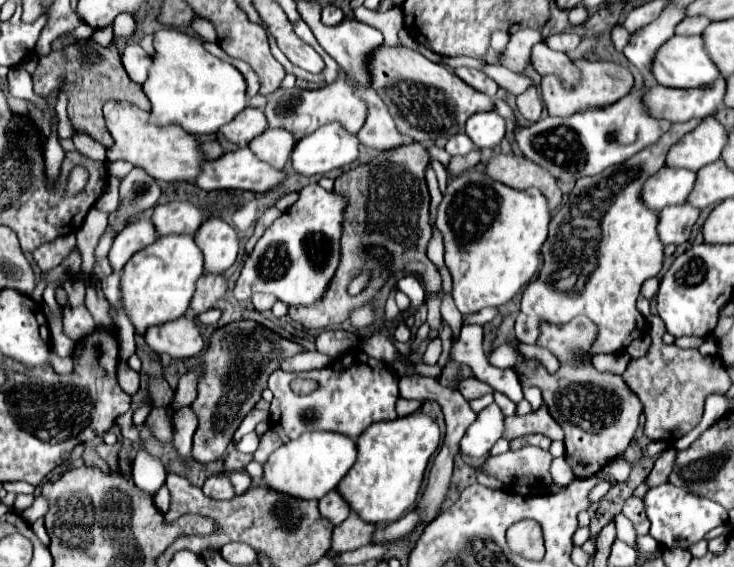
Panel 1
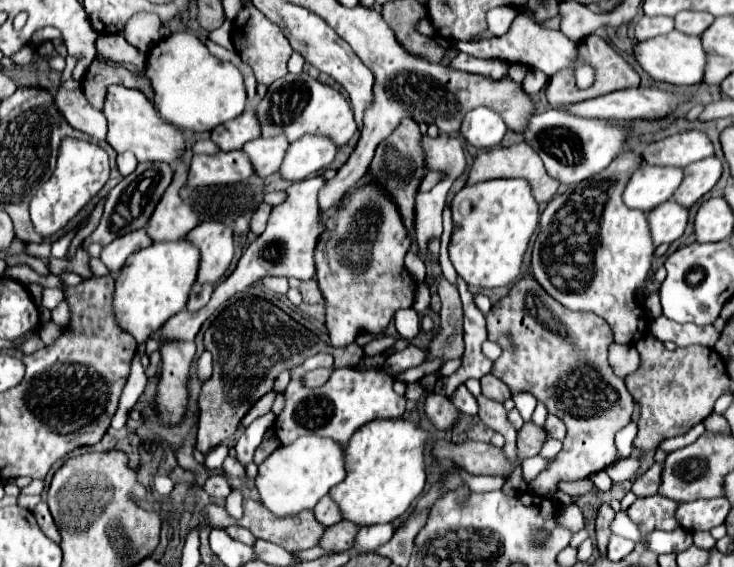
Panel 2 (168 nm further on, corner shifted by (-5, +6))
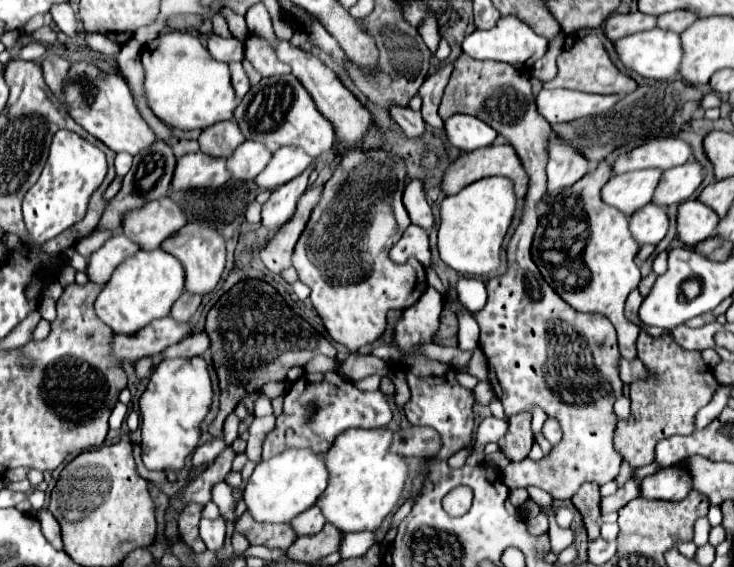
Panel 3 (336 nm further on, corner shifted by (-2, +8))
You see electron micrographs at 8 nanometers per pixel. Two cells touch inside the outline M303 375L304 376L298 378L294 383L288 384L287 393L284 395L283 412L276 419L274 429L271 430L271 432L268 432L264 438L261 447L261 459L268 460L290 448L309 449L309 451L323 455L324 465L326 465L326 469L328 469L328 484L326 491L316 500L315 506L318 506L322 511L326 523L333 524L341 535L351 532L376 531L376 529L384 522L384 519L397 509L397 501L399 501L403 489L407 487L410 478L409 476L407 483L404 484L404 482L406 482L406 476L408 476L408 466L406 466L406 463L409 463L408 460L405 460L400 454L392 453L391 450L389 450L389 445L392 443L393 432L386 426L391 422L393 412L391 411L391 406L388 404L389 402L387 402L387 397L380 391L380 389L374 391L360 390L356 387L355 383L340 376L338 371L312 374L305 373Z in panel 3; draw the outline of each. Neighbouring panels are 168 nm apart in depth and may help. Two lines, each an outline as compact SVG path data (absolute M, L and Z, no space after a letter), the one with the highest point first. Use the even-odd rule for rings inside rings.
M338 371L303 375L288 384L283 412L276 419L274 429L264 438L261 459L268 460L290 448L309 449L323 455L341 432L350 428L379 429L391 422L393 412L380 389L360 390L355 383L340 376Z
M387 427L379 429L350 428L347 431L341 432L338 437L335 438L332 446L330 446L327 452L323 454L324 465L326 465L326 469L328 469L328 484L326 491L316 500L315 506L318 506L322 511L326 523L333 524L341 535L351 532L376 531L376 529L384 522L384 519L397 509L397 501L399 501L403 489L407 487L410 476L408 477L407 483L404 484L404 482L406 482L406 476L408 476L408 466L406 466L406 463L409 462L408 460L405 460L404 457L400 456L400 454L392 453L391 450L389 450L389 445L392 443L392 435L392 430L389 430Z

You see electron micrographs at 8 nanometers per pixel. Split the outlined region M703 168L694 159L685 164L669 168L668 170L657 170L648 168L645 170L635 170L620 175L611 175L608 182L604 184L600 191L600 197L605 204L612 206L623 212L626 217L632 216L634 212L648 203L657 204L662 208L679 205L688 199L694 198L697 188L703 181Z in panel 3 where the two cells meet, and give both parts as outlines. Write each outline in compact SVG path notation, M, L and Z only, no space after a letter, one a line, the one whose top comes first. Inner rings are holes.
M694 159L685 164L662 171L656 191L652 195L652 204L662 208L679 205L694 198L697 188L703 181L703 168Z
M648 168L635 170L620 175L611 175L600 191L605 204L623 212L626 217L651 203L656 185L663 170Z

